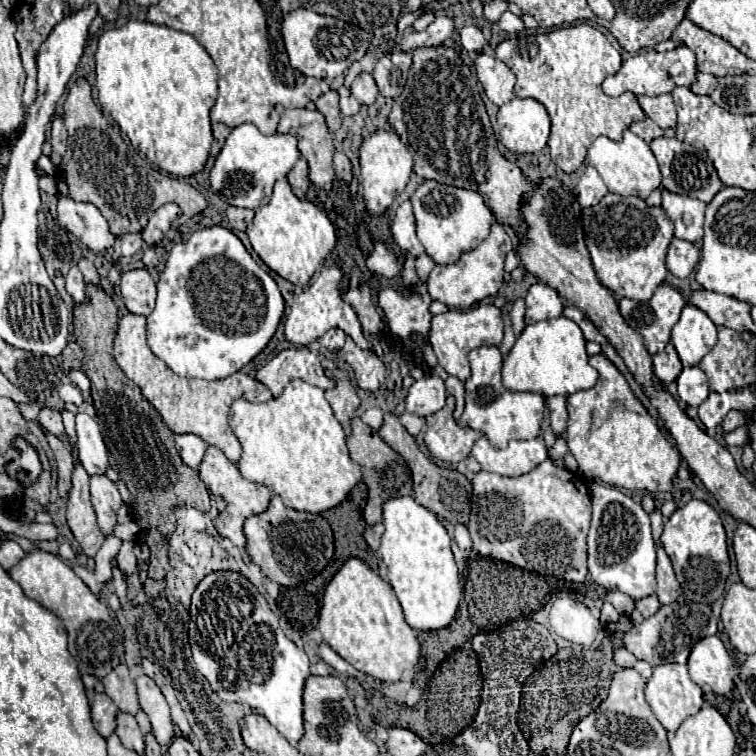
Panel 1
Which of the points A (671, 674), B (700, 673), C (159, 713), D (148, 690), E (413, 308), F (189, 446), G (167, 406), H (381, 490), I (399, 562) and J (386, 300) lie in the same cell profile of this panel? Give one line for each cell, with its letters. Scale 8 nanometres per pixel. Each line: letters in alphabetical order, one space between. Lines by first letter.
A
B
C D
E J
F
G
H
I

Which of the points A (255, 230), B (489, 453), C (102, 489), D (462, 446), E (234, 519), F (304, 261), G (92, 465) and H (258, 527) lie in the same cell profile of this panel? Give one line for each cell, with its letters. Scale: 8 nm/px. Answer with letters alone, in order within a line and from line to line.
A F
B
C
D
E
G
H

